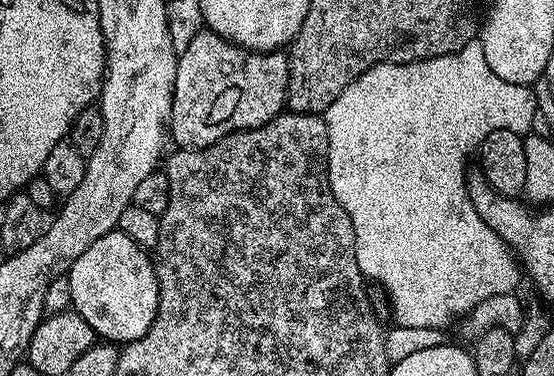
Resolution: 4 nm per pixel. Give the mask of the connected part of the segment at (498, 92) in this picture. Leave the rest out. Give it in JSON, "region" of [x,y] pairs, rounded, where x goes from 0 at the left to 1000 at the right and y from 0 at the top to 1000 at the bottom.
{"region":[[[856,101],[843,122],[836,122],[827,138],[816,138],[805,149],[787,149],[776,160],[751,160],[740,170],[681,170],[670,186],[662,186],[583,303],[590,356],[594,359],[594,481],[597,505],[626,559],[626,580],[634,580],[634,601],[641,601],[641,686],[648,697],[648,718],[661,747],[682,745],[691,774],[702,785],[702,809],[709,816],[709,851],[724,872],[796,872],[810,862],[818,848],[838,846],[841,835],[865,803],[879,793],[894,793],[894,782],[931,779],[933,753],[944,745],[944,723],[937,710],[937,694],[926,668],[912,652],[912,638],[857,569],[857,548],[850,548],[850,527],[843,516],[839,463],[848,434],[847,412],[859,407],[868,380],[894,346],[922,346],[942,356],[971,316],[968,263],[960,242],[946,223],[924,223],[908,218],[886,176],[879,176],[879,152],[872,144],[872,122],[866,104]]]}

